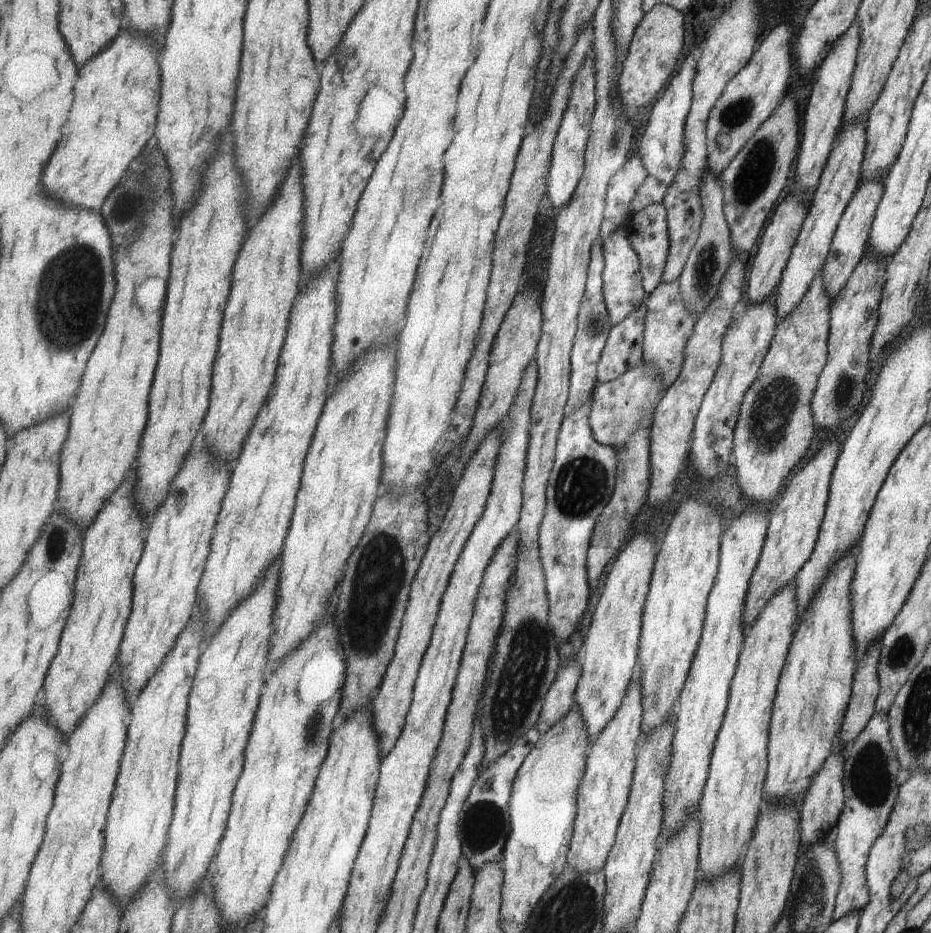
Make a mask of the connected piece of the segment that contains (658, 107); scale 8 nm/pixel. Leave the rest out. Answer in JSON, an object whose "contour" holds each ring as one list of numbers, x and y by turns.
{"contour":[[695,56,695,60,689,58,685,64,682,64,681,70,674,76,669,89,654,104,650,120,639,146,639,156,649,176,645,180,638,197,633,201,631,208,629,208,631,218,635,217,637,212,641,212,647,206,654,203,664,203,665,196,667,196,681,172,681,162,684,161,685,154,687,154,687,148,685,148,685,126,687,126,689,114,693,107,693,86,697,76,697,66,699,66,698,59,699,57]]}

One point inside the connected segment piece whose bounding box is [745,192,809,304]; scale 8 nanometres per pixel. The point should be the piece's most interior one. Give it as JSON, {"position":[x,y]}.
{"position":[774,249]}

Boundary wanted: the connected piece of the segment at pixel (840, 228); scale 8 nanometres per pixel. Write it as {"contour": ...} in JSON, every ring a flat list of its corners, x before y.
{"contour":[[875,176,873,180,865,180,857,186,851,201,841,214,841,219,838,221,835,228,829,251,827,252,825,263,820,271,823,286,825,286,825,294,833,299,837,296,837,292,841,290,841,286,847,283,849,274,853,272,853,268,858,266,861,260,861,254,866,249,869,232,873,221,873,214,877,208,879,200,883,194,882,180,886,176]]}

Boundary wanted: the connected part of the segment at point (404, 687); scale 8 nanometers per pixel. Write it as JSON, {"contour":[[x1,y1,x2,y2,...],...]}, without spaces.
{"contour":[[501,426,485,436,480,449,473,454,472,461,465,468,465,474,455,484,452,500,444,516,441,526,431,535,428,552,417,570,412,584,412,593,409,598,407,613,402,622,399,640,396,644,396,653,381,682,380,690,373,699,373,715,376,720,377,734,380,735,381,758,385,758,400,740,404,732,406,718,413,704,413,694,416,680,421,670,425,652,432,641,433,628,437,624,441,601,445,591,449,588,449,580,456,569,457,561,464,553,469,537,481,520,492,493,492,483,501,447,504,439,501,438]]}

